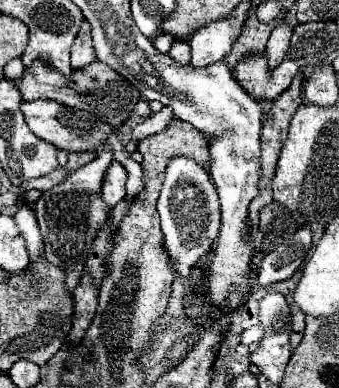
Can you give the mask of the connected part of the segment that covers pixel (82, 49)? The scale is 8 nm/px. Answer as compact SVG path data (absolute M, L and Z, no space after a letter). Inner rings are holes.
M84 21L80 25L80 31L76 35L76 41L72 45L72 69L84 69L88 63L96 59L92 37L90 37L90 25Z

